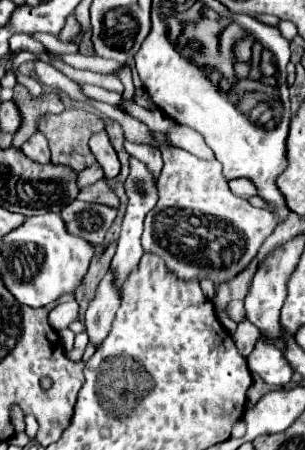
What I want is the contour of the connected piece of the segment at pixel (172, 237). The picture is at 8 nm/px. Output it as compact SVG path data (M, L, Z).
M36 61L36 73L44 85L60 89L80 105L94 107L98 113L120 121L130 143L144 143L162 151L164 169L156 183L160 199L156 207L146 215L142 233L142 247L146 253L158 255L166 263L170 273L186 281L210 279L214 281L214 285L220 285L246 269L246 265L256 257L260 245L270 237L278 221L268 209L256 209L246 199L232 195L228 189L228 181L222 175L222 165L218 165L216 159L204 161L184 149L160 145L154 137L154 131L150 131L142 121L130 117L120 107L84 97L80 87L72 79L44 61Z

